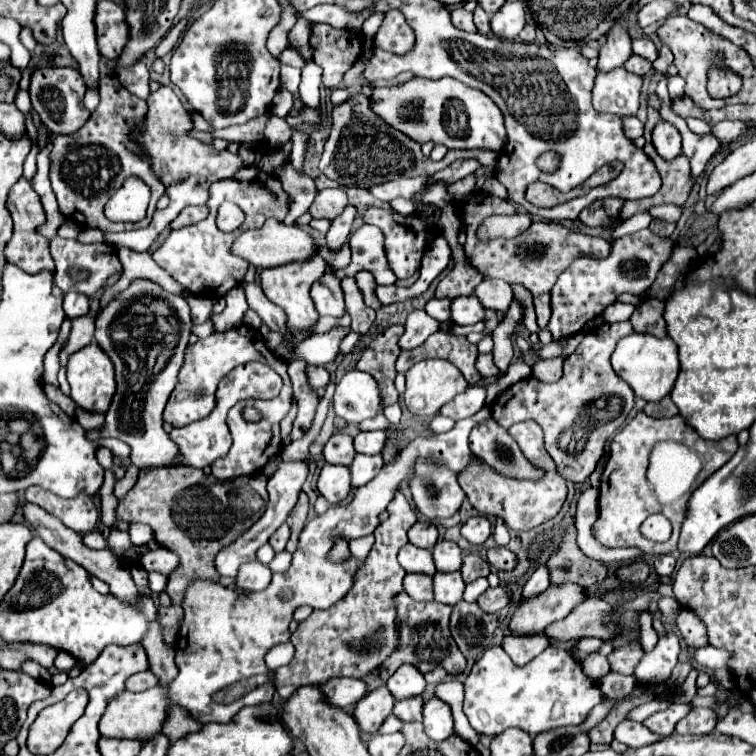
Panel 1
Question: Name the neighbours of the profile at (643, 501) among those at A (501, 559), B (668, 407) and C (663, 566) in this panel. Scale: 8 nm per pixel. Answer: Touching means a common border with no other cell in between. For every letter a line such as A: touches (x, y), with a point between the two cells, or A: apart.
A: apart
B: touches (658, 417)
C: touches (663, 554)

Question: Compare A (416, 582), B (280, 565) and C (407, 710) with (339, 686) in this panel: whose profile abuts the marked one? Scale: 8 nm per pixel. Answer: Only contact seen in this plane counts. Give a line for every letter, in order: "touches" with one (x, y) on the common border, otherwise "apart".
A: apart
B: apart
C: apart

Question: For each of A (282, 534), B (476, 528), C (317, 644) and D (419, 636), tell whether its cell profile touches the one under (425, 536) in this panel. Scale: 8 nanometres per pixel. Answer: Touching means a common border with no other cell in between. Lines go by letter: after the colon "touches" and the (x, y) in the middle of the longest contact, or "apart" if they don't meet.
A: apart
B: apart
C: touches (409, 529)
D: apart

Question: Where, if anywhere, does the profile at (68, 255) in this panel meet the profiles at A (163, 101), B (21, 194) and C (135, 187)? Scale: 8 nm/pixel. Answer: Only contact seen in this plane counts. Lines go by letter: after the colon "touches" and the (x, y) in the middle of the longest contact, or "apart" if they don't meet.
A: touches (111, 244)
B: touches (52, 257)
C: apart

